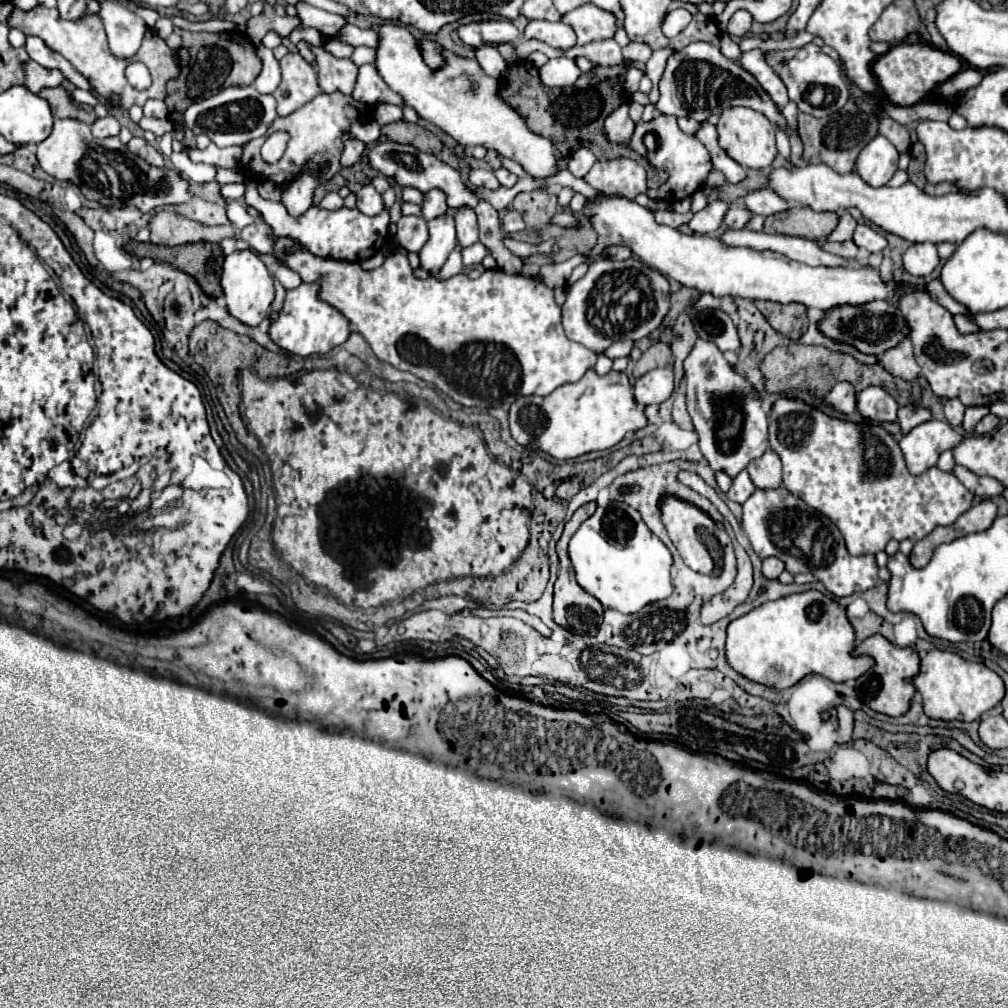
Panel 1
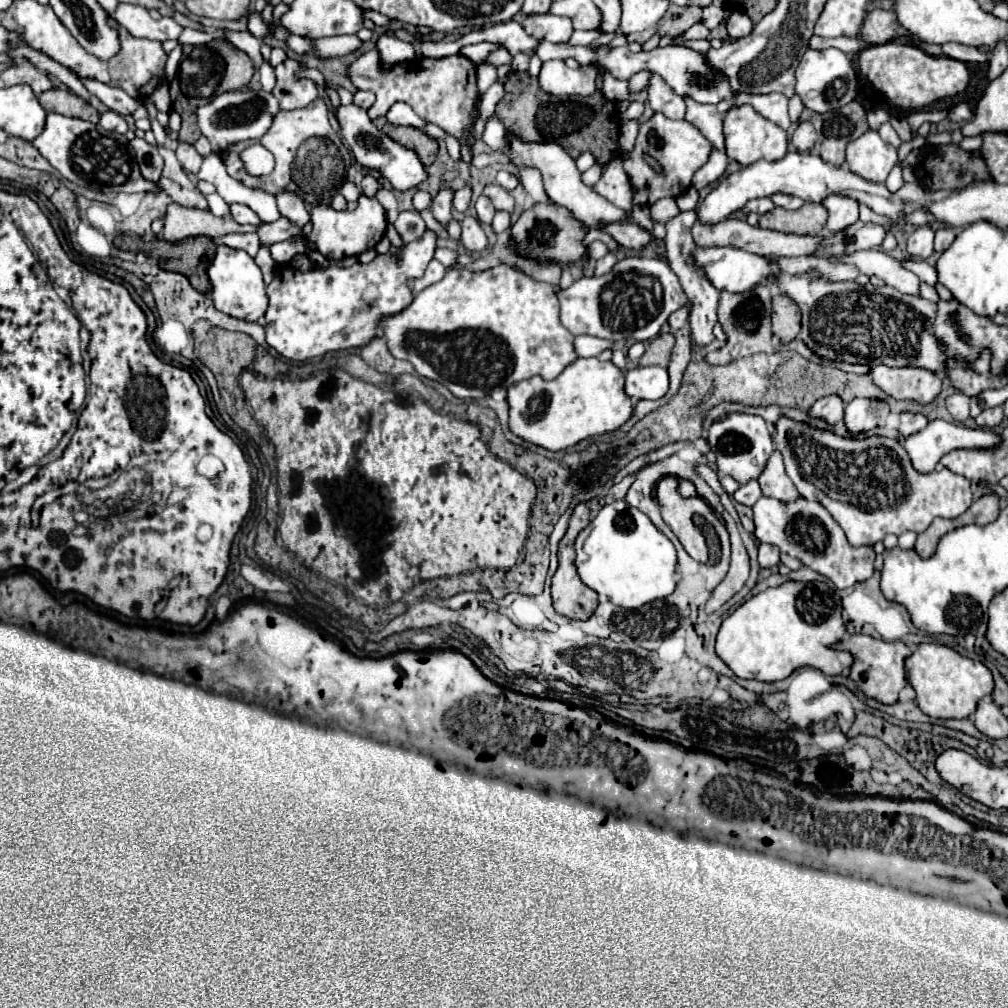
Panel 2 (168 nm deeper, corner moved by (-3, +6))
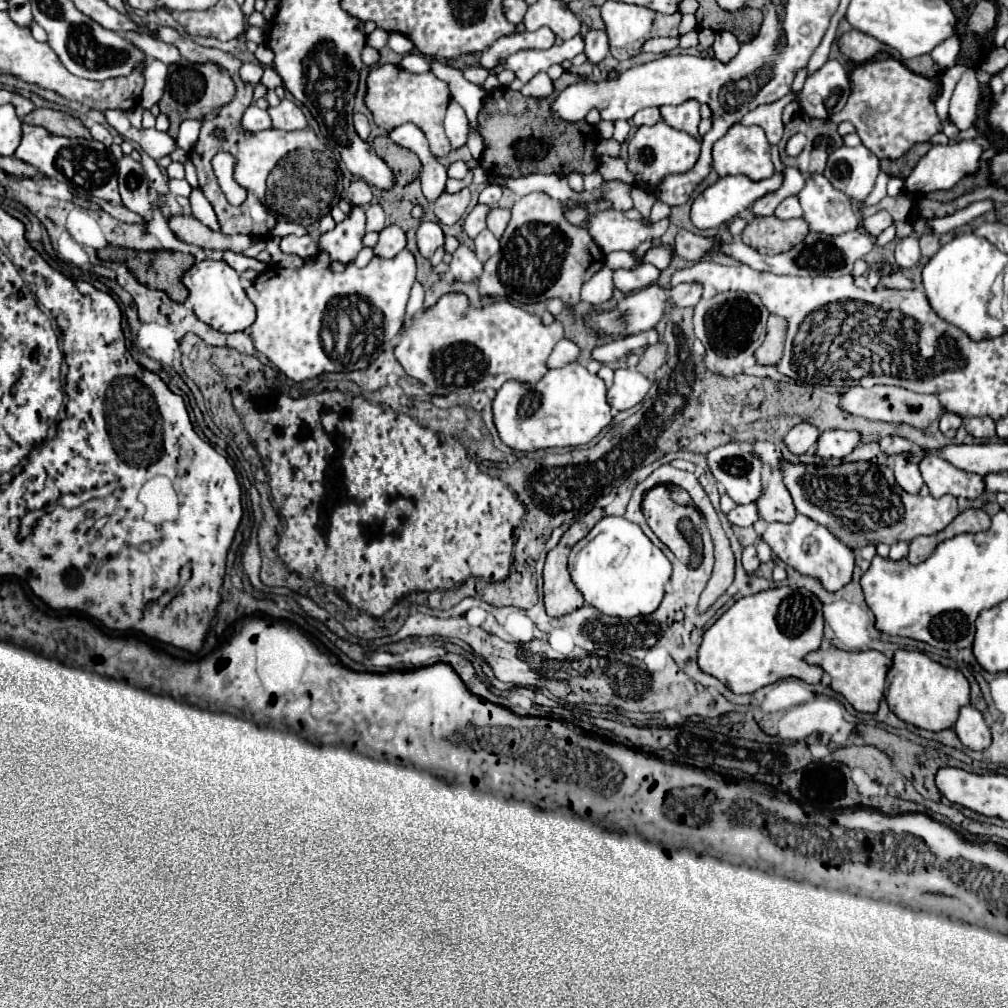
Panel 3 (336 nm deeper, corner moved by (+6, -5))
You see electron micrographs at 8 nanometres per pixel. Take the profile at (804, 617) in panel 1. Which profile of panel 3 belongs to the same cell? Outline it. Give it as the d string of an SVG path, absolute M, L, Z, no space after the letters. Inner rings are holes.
M792 587L766 589L738 599L704 631L698 649L698 667L720 679L734 693L754 693L786 677L820 683L824 671L818 665L808 665L804 655L820 647L822 635L822 603L814 593Z

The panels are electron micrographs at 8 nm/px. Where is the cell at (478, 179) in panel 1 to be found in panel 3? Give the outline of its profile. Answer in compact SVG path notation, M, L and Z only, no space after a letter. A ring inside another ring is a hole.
M494 207L488 215L488 229L494 233L496 239L502 237L506 225L510 221L510 209L502 209L502 207Z

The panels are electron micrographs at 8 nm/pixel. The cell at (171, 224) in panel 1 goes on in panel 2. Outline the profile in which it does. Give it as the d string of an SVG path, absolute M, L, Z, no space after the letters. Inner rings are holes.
M169 204L163 218L163 240L179 242L193 236L217 238L231 232L255 232L251 224L239 224L233 218L217 218L209 210L185 208L181 204Z

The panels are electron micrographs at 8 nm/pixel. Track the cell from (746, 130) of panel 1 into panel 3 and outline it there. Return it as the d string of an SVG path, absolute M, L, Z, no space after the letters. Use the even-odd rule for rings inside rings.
M736 123L734 127L730 127L730 131L718 139L712 147L712 169L720 175L728 175L728 173L740 173L746 175L752 181L762 181L774 175L774 165L770 159L770 143L764 135L764 131L760 127L746 127Z

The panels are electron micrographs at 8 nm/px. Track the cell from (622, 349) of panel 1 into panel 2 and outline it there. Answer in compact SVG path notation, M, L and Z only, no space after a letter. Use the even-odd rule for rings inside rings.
M577 336L575 338L575 352L579 352L579 358L599 356L603 350L611 350L613 342L595 338L595 336Z

